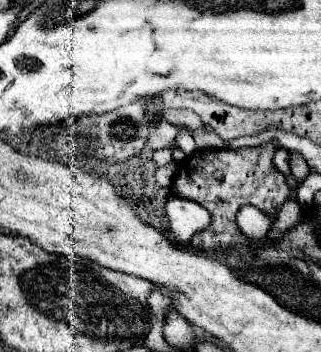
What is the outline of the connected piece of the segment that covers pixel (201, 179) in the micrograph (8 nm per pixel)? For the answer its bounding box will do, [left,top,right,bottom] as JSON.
[173,143,289,255]

